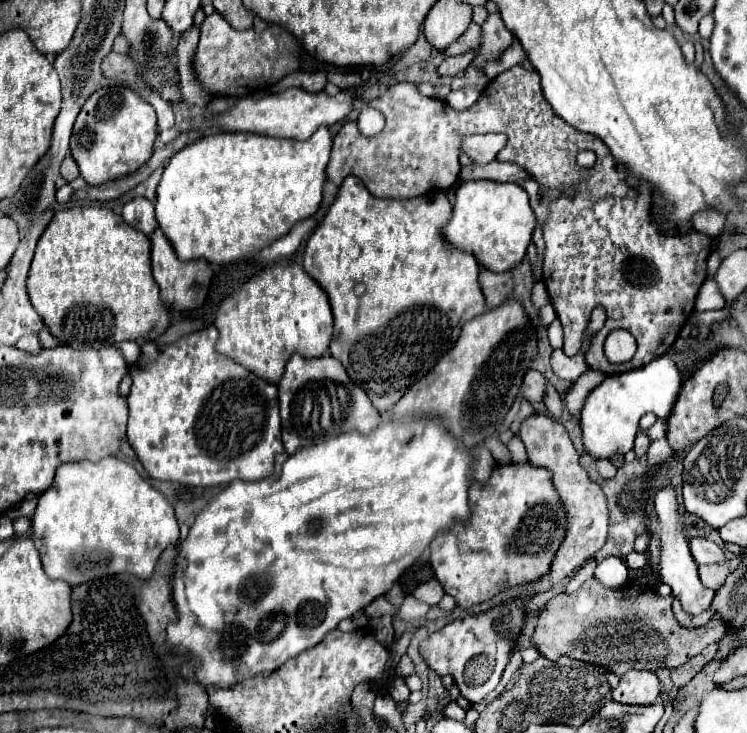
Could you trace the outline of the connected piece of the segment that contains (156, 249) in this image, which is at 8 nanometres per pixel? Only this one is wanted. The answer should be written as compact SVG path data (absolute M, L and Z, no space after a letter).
M155 230L151 234L151 266L153 266L153 278L161 288L161 300L165 304L171 304L173 312L179 310L193 310L199 308L205 302L209 284L211 284L211 266L205 260L199 262L181 262L171 246L171 242L165 238L161 230Z

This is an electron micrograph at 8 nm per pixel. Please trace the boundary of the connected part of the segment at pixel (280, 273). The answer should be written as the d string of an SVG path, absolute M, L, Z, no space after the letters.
M273 264L221 302L215 326L219 330L217 352L243 364L259 378L277 384L291 354L313 358L327 352L333 316L325 290L299 264Z

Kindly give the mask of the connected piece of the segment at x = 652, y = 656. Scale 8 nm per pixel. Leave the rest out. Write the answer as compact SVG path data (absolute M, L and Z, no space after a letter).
M589 578L573 594L559 594L547 604L547 608L539 616L539 624L533 634L533 644L535 644L535 648L539 648L539 652L545 658L549 658L553 662L559 660L561 656L569 656L575 660L585 660L585 662L605 666L605 668L613 670L615 674L623 676L627 670L633 670L633 668L635 670L653 670L653 672L657 668L665 668L665 666L677 668L683 662L687 662L689 658L697 656L709 644L715 644L731 634L731 626L725 620L721 620L719 614L713 614L709 624L705 624L701 628L681 626L673 616L671 600L673 600L673 596L661 598L661 596L657 596L655 590L651 590L651 588L641 590L633 582L627 582L619 590L607 590L595 578Z

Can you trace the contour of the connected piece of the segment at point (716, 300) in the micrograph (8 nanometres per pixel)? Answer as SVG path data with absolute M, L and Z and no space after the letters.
M709 278L709 280L701 286L701 290L699 290L699 294L697 294L695 310L703 312L703 310L721 310L721 308L725 308L725 300L723 300L723 296L719 294L717 284Z

